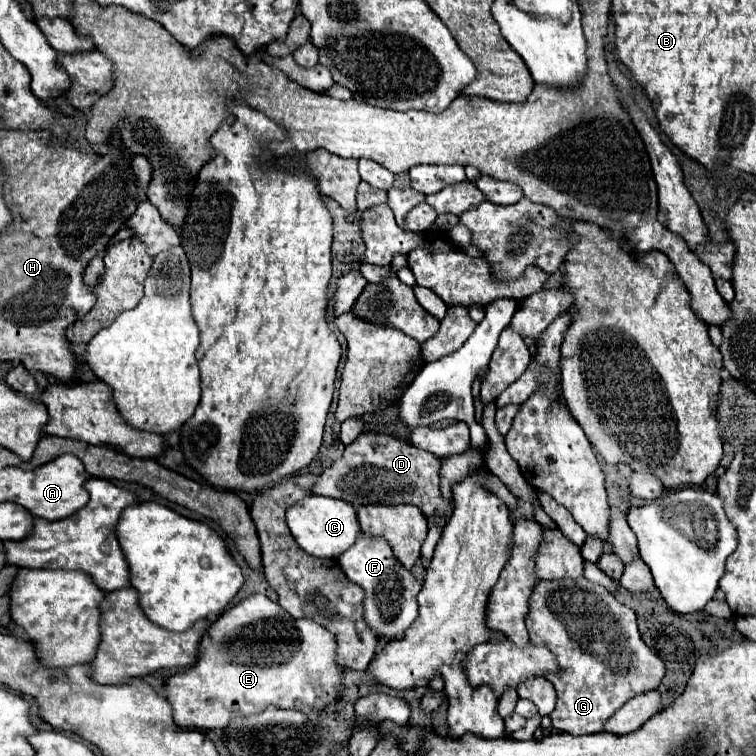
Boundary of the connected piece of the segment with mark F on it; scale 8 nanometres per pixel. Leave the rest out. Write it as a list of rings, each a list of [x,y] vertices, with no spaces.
[[[360,533],[356,543],[346,549],[340,557],[338,563],[346,577],[360,585],[364,589],[364,619],[368,627],[386,641],[398,641],[404,639],[406,629],[412,627],[412,623],[418,619],[418,593],[422,585],[416,581],[412,571],[402,567],[402,563],[396,559],[392,545],[386,543],[384,537],[380,535],[368,535]]]

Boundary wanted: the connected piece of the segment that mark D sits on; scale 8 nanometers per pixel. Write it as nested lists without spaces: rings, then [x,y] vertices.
[[[368,431],[346,447],[342,459],[334,461],[324,473],[318,475],[316,483],[312,485],[312,493],[332,499],[346,499],[346,503],[352,505],[410,503],[416,505],[424,513],[424,517],[428,519],[438,517],[438,523],[430,523],[428,537],[422,543],[422,557],[432,559],[440,533],[454,511],[452,501],[446,501],[440,493],[440,475],[438,475],[440,465],[442,459],[438,455],[418,449],[406,439]]]

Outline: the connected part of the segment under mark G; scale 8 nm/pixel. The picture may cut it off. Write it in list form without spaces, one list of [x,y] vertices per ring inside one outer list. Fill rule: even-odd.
[[[586,577],[538,581],[538,587],[534,587],[534,595],[530,597],[526,627],[532,643],[542,643],[554,651],[562,667],[562,675],[546,675],[558,695],[556,707],[550,713],[552,727],[558,731],[570,735],[598,733],[606,719],[610,719],[626,701],[656,689],[664,677],[664,663],[640,639],[636,613],[616,601],[602,585],[596,585]],[[606,639],[618,639],[618,653],[612,641]],[[608,659],[610,663],[614,661],[618,669],[612,669]]]

